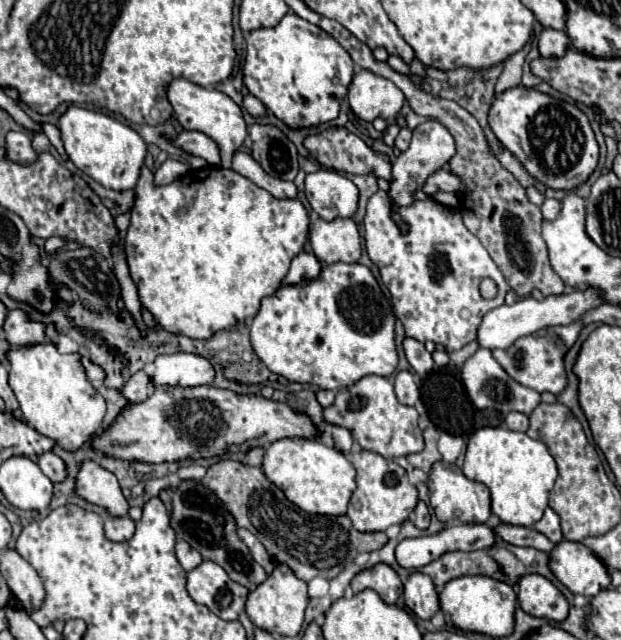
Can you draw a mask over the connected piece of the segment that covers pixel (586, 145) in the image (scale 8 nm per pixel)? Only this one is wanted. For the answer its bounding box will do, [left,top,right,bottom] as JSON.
[489,85,599,189]

